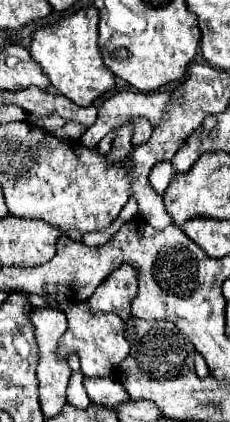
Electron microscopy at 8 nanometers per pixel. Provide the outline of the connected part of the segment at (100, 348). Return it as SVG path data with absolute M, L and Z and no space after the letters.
M71 301L69 307L65 309L69 329L59 341L59 355L67 359L67 353L77 351L81 359L81 371L85 377L109 377L113 375L113 369L121 365L125 357L129 357L129 343L124 337L124 321L113 313L89 313L85 309L85 301Z

